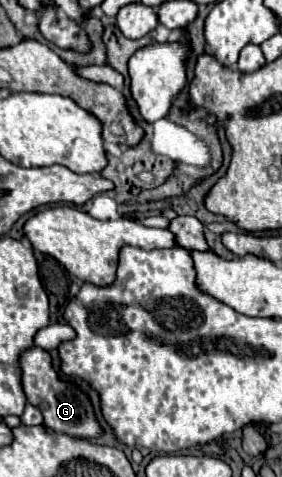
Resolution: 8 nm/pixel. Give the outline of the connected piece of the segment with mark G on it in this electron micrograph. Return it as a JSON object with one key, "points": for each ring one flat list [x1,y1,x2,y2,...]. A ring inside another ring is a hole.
{"points":[[30,348,20,356,20,370,22,370,22,388,26,400,36,406,44,416,44,426,54,432,64,432,76,438,94,438,100,434,100,426,94,418,94,410,84,394,80,394,74,384,62,382,52,368,52,358,42,348]]}

